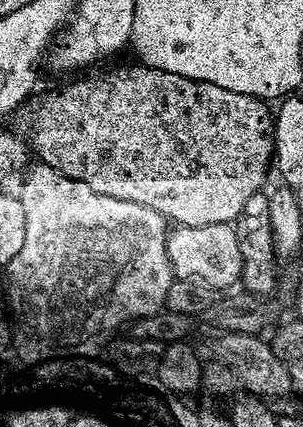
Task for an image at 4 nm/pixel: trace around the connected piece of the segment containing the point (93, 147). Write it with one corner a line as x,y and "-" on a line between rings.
133,63
133,65
120,65
117,69
108,69
100,73
96,78
84,77
81,81
72,81
53,93
48,93
36,105
32,118
28,121
28,129
32,132
30,136
30,149
36,153
41,162
54,171
62,171
70,179
78,179
86,183
86,187
94,187
94,191
114,195
115,198
123,201
137,201
154,207
165,218
182,225
205,225
227,221
232,223
236,216
242,211
242,205
250,195
261,192
264,181
264,172
274,161
273,148
273,110
268,110
267,100
251,97
246,93
238,91
226,91
226,87
218,87
214,83
206,83
198,79
186,79
182,75
174,75
170,71
155,69
149,65

